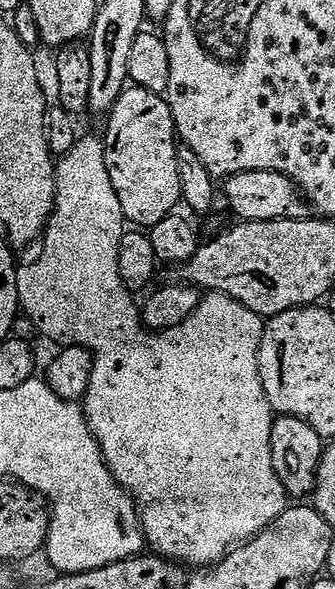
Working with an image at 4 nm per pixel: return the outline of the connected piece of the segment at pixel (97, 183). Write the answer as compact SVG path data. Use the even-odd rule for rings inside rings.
M84 135L58 161L55 169L55 211L51 213L51 221L41 237L43 249L32 264L18 269L17 290L22 311L27 312L35 328L43 336L56 340L59 346L76 344L90 350L95 357L93 370L89 378L89 390L83 395L81 407L87 417L87 426L95 440L99 443L101 454L109 466L112 478L127 491L139 509L139 521L143 524L145 544L154 555L162 556L172 562L195 564L191 566L214 566L232 551L240 542L255 539L259 533L289 507L289 497L285 486L277 478L277 470L273 470L273 454L271 453L271 425L273 413L269 406L269 398L263 389L259 373L259 347L265 327L264 317L249 310L239 300L229 298L220 292L204 295L200 304L191 316L179 326L165 329L163 332L148 331L144 327L140 309L135 308L136 297L121 282L121 274L117 270L117 250L125 231L125 221L121 202L117 202L117 190L113 190L113 182L109 178L109 169L105 167L103 140L100 137Z

